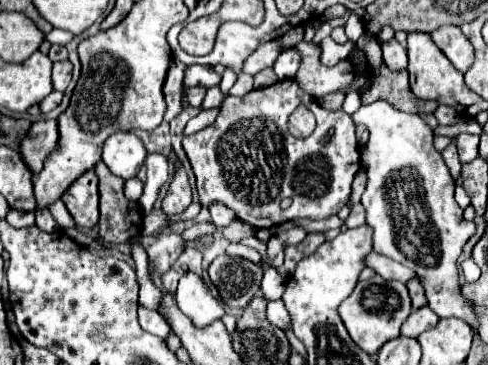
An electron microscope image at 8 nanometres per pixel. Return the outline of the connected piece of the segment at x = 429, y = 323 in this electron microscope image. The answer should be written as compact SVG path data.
M421 307L421 309L415 309L407 321L403 323L401 327L401 335L405 337L417 337L421 335L423 331L429 331L431 327L435 327L439 321L439 317L429 309L429 307Z

